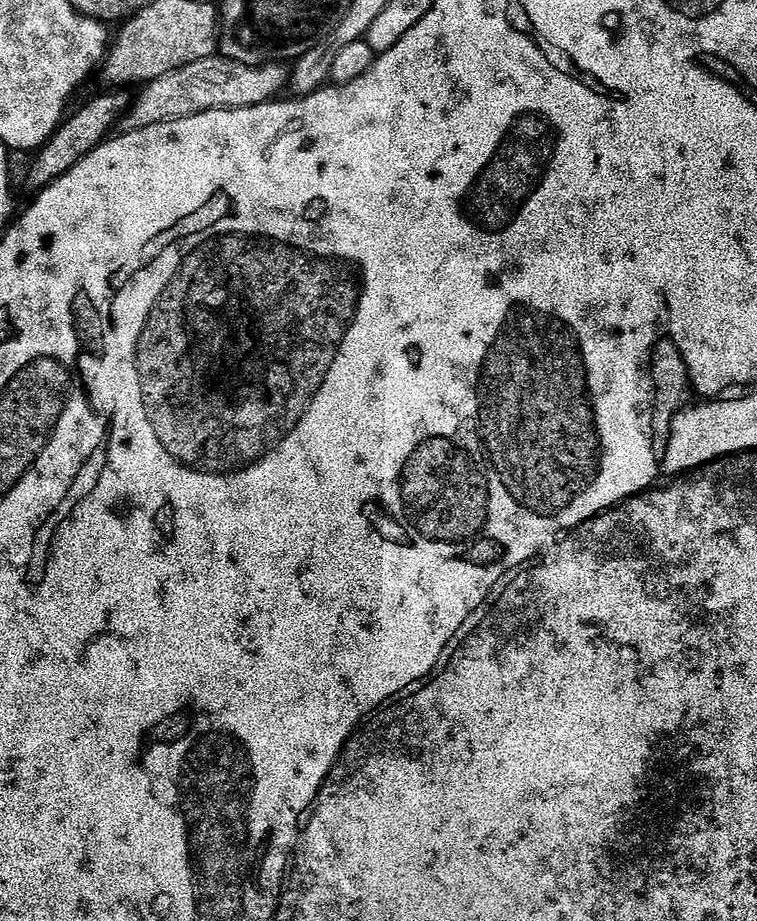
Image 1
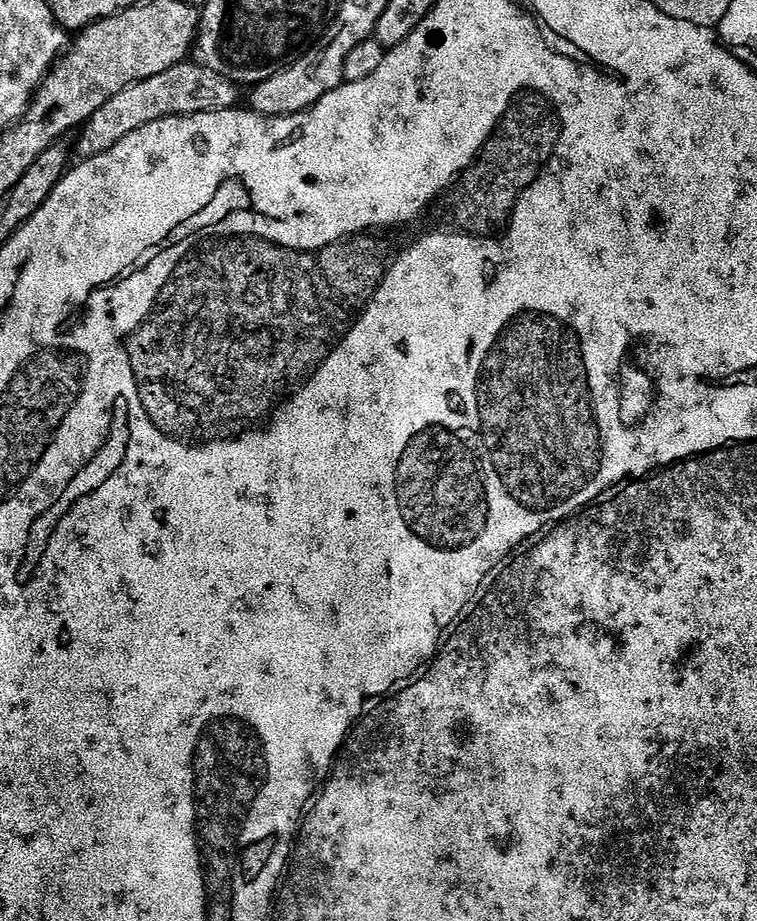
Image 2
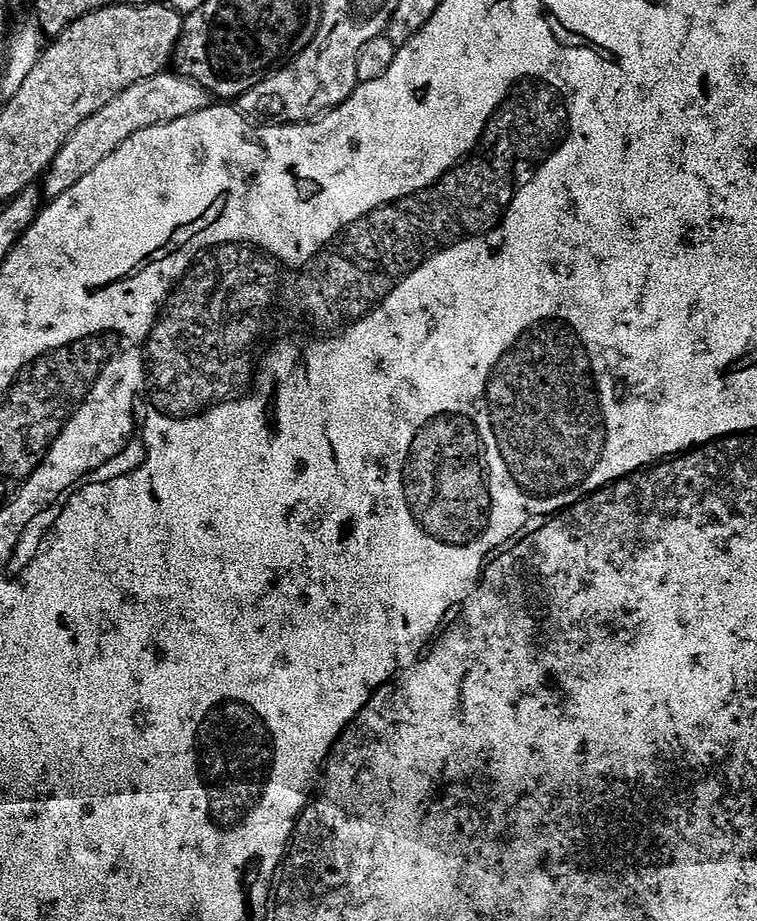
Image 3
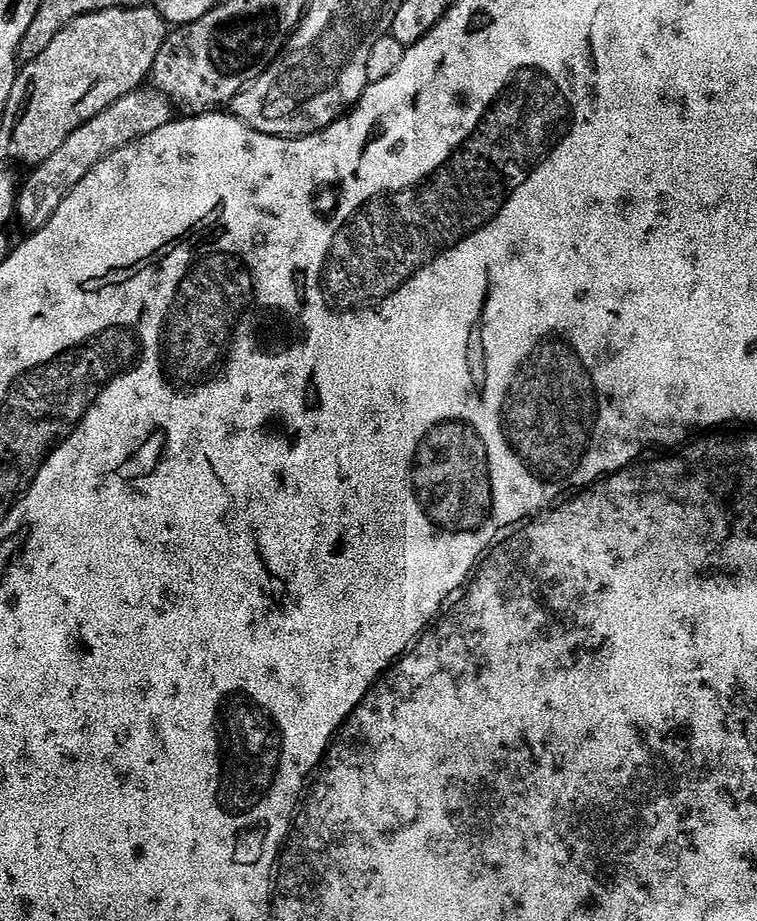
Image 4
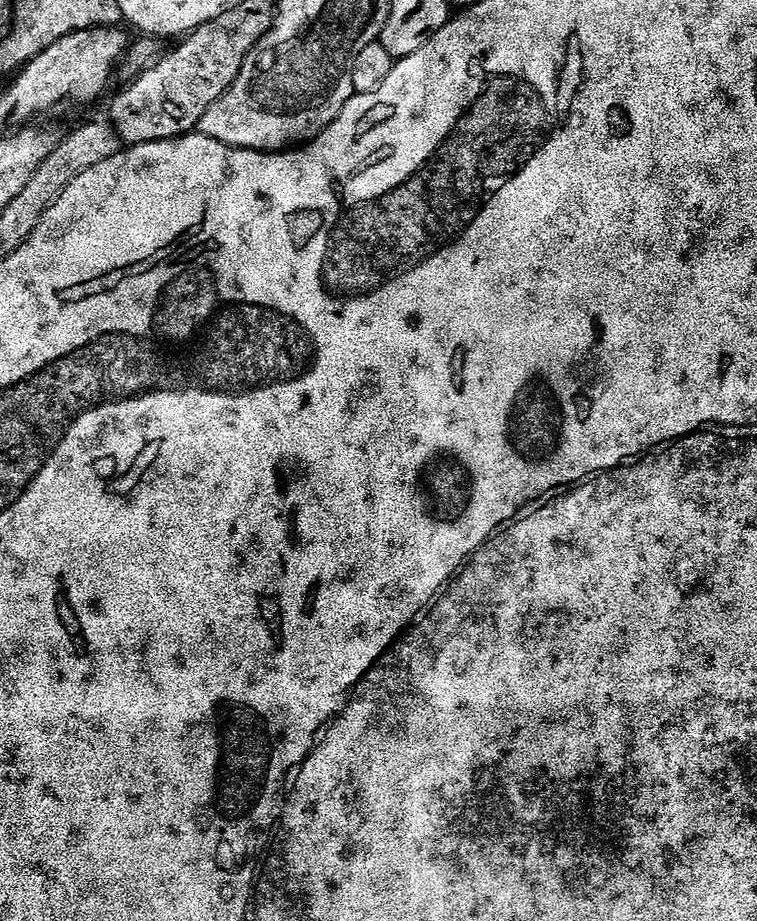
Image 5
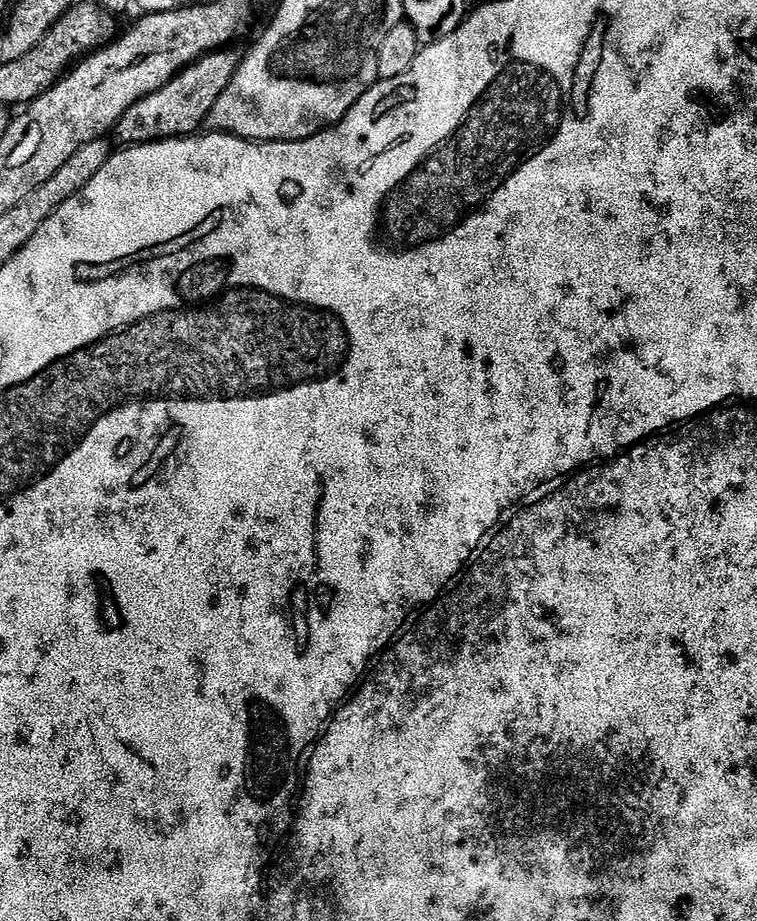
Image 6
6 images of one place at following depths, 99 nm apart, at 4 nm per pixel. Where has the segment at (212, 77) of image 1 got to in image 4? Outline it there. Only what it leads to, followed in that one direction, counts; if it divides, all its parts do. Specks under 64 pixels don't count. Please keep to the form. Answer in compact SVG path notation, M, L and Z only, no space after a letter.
M137 90L118 98L114 106L106 106L102 114L78 126L78 130L74 130L74 134L70 134L70 138L62 142L61 148L54 150L54 154L50 154L46 162L35 165L29 171L32 173L29 174L28 181L25 184L23 181L19 185L16 216L18 224L20 220L21 226L25 228L23 231L31 234L46 226L54 210L62 206L68 192L74 190L74 186L78 186L78 182L82 182L82 178L86 178L86 174L90 174L90 170L94 170L98 162L102 162L120 148L125 148L127 144L142 139L146 134L154 134L154 130L162 130L162 126L169 124L173 118L172 103L162 93L155 90Z

